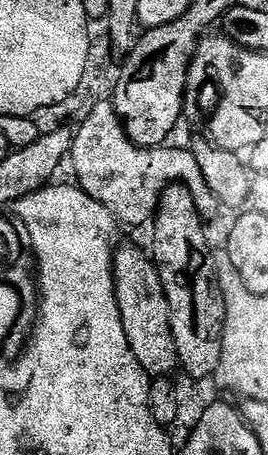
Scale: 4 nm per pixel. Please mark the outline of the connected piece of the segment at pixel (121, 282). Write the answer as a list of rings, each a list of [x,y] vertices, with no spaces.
[[[126,246],[114,252],[114,291],[120,308],[124,334],[136,360],[150,376],[170,374],[179,369],[178,353],[170,327],[170,305],[164,292],[162,276],[149,257]]]

